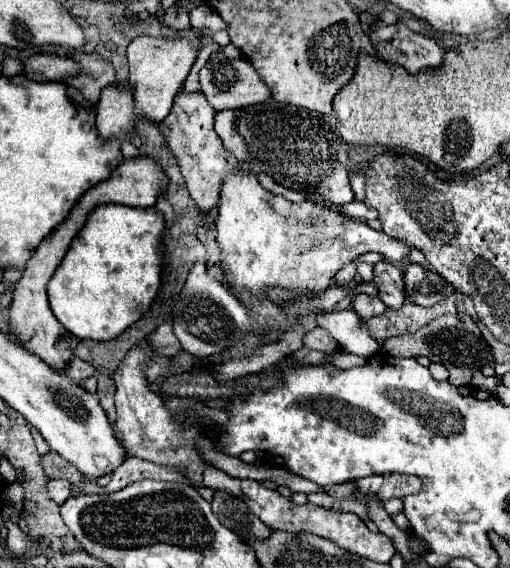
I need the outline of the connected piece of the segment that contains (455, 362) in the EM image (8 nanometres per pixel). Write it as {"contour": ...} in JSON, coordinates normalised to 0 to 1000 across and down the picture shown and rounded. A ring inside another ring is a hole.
{"contour":[[[908,551],[896,555],[869,555],[845,569],[837,569],[829,579],[814,583],[810,590],[782,590],[767,593],[751,604],[751,618],[775,629],[814,629],[833,625],[849,639],[865,639],[880,653],[880,671],[888,678],[920,678],[927,653],[939,653],[955,643],[967,643],[967,621],[959,604],[947,597],[943,579],[931,572],[931,565]]]}

